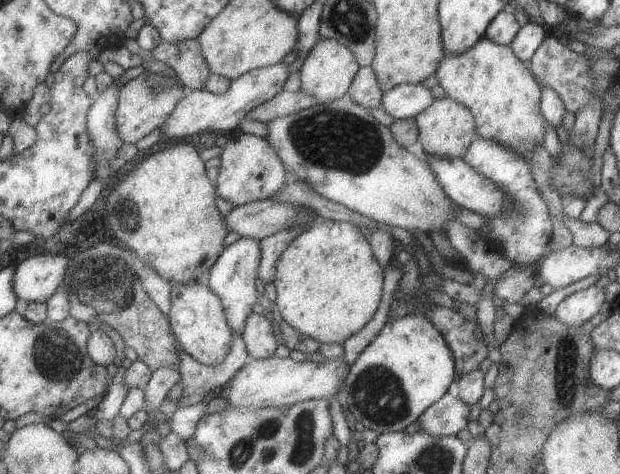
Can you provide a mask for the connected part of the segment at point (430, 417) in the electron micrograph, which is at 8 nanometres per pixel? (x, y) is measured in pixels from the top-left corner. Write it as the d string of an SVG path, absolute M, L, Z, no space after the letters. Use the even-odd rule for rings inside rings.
M446 393L424 410L417 421L420 430L432 437L456 436L462 429L467 429L469 413L470 406Z

